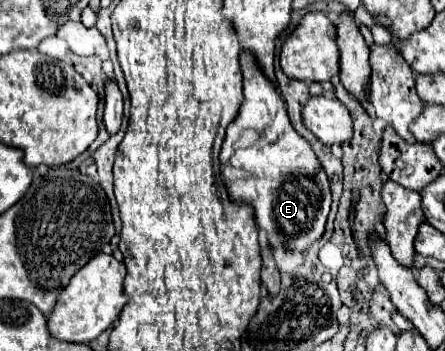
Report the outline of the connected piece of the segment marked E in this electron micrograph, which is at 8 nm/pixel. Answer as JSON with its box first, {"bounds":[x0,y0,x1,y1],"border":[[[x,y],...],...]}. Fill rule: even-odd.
{"bounds":[220,52,330,252],"border":[[[240,52],[240,70],[242,70],[242,94],[244,102],[240,102],[240,110],[236,118],[230,122],[226,130],[226,138],[220,152],[222,162],[222,180],[228,186],[230,198],[236,204],[250,204],[256,214],[256,224],[268,232],[268,242],[272,248],[288,248],[288,250],[300,250],[304,252],[310,244],[320,240],[324,234],[326,218],[330,212],[330,186],[326,172],[322,170],[312,146],[294,130],[288,112],[286,102],[280,94],[280,90],[256,70],[256,62]]]}

